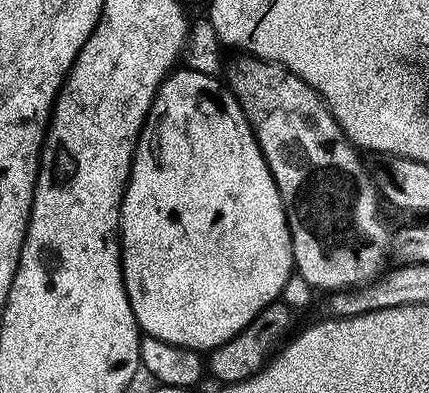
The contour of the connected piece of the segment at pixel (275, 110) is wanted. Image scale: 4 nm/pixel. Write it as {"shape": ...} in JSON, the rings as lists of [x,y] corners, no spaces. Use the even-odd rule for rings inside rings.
{"shape":[[[240,56],[237,58],[240,59],[232,67],[230,65],[227,67],[226,75],[228,74],[228,78],[226,77],[226,82],[231,89],[232,95],[238,100],[242,112],[248,118],[248,122],[252,125],[252,131],[256,133],[260,150],[263,152],[266,164],[274,176],[274,184],[282,196],[282,204],[284,205],[286,220],[288,221],[288,231],[292,237],[292,265],[295,273],[300,274],[309,286],[317,291],[322,290],[321,292],[347,290],[348,287],[360,287],[375,282],[386,270],[384,261],[387,263],[390,258],[390,230],[384,227],[384,222],[380,219],[382,199],[376,193],[374,184],[368,175],[368,169],[364,167],[364,158],[361,151],[353,146],[351,140],[345,136],[344,130],[338,124],[335,114],[329,110],[328,105],[324,102],[324,95],[318,93],[314,88],[310,88],[310,84],[306,84],[306,80],[302,80],[297,74],[290,72],[284,66],[279,66],[273,62],[263,62],[261,58],[253,58],[251,56]]]}

